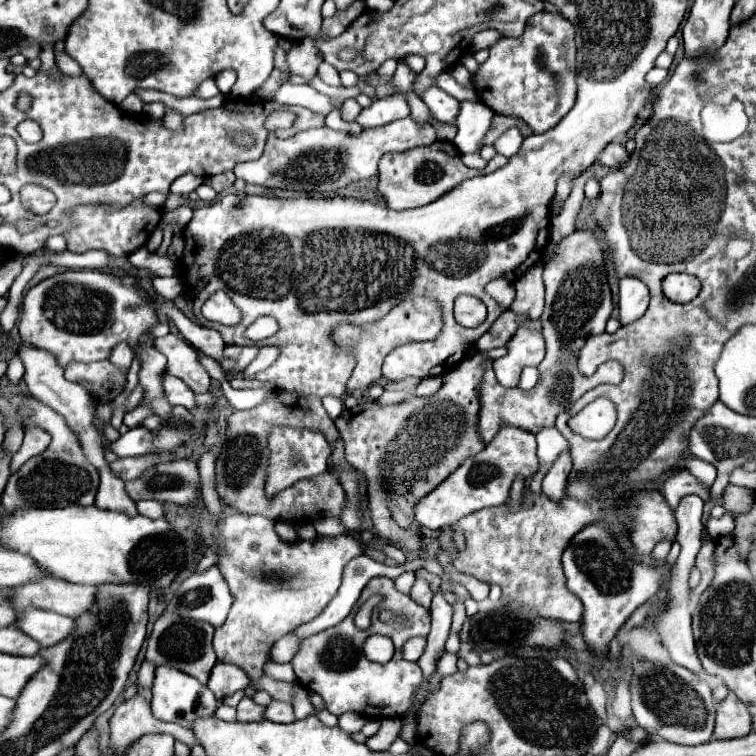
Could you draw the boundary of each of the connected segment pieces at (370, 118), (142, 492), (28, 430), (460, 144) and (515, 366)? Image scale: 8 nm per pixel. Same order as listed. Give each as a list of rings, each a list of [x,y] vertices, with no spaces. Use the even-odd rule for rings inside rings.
[[[393,95],[376,99],[372,105],[361,111],[356,122],[362,128],[373,128],[386,125],[392,121],[410,115],[410,107],[402,95]]]
[[[180,459],[180,461],[170,461],[170,463],[160,463],[152,469],[148,469],[140,479],[128,481],[126,483],[126,491],[134,501],[140,499],[156,499],[160,503],[176,503],[176,505],[190,505],[192,501],[196,501],[200,497],[200,475],[198,475],[198,467],[192,459]]]
[[[36,425],[24,427],[24,443],[22,443],[20,451],[12,457],[10,469],[18,471],[30,457],[40,455],[48,445],[50,445],[50,435],[42,427],[36,427]]]
[[[464,101],[461,104],[460,115],[456,119],[457,133],[453,140],[453,144],[462,153],[478,153],[482,149],[482,141],[484,135],[490,129],[494,113],[490,113],[490,109],[476,101]]]
[[[530,317],[520,321],[518,331],[506,343],[507,354],[494,361],[494,373],[504,387],[516,387],[522,369],[537,367],[544,359],[544,337],[540,321]]]

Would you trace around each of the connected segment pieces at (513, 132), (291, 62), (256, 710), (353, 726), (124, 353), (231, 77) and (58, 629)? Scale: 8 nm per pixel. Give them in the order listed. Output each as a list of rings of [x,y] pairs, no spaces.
[[[512,127],[510,131],[506,131],[506,133],[504,133],[496,143],[494,143],[494,147],[496,147],[498,153],[502,153],[502,155],[506,155],[506,157],[512,157],[512,155],[518,153],[522,141],[524,141],[522,133],[520,133],[518,129]]]
[[[305,38],[294,43],[291,49],[286,51],[286,63],[288,63],[288,69],[292,75],[302,75],[310,83],[318,65],[322,63],[316,42]]]
[[[244,697],[238,705],[238,721],[264,721],[266,707],[256,705],[250,697]]]
[[[344,713],[338,717],[338,727],[346,733],[356,733],[364,725],[364,721],[366,721],[366,717],[360,717],[356,713]]]
[[[126,343],[116,345],[116,349],[114,349],[112,357],[110,357],[110,361],[112,361],[114,365],[118,365],[122,371],[128,371],[128,369],[130,369],[132,359],[134,359],[134,355],[132,355],[132,351],[130,351],[130,347],[128,347]]]
[[[222,71],[220,75],[216,75],[216,85],[218,85],[218,89],[224,95],[230,93],[230,89],[232,89],[234,83],[236,83],[236,73],[234,71]]]
[[[28,609],[18,617],[16,627],[22,629],[26,635],[36,639],[42,647],[54,647],[56,643],[64,641],[76,621],[72,617],[44,611],[44,609]]]

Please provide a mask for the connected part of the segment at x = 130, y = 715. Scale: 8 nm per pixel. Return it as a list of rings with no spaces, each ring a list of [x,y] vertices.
[[[138,693],[136,697],[124,701],[124,705],[120,705],[110,719],[110,749],[112,749],[112,753],[126,755],[126,749],[146,733],[168,733],[176,741],[182,741],[188,747],[200,745],[190,729],[184,729],[176,723],[158,721],[152,715],[146,699]]]

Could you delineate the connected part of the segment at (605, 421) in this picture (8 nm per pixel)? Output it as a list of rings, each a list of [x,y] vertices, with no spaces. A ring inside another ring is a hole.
[[[596,399],[588,407],[584,407],[578,415],[574,415],[568,425],[574,433],[588,439],[606,437],[616,423],[616,407],[608,399]]]

